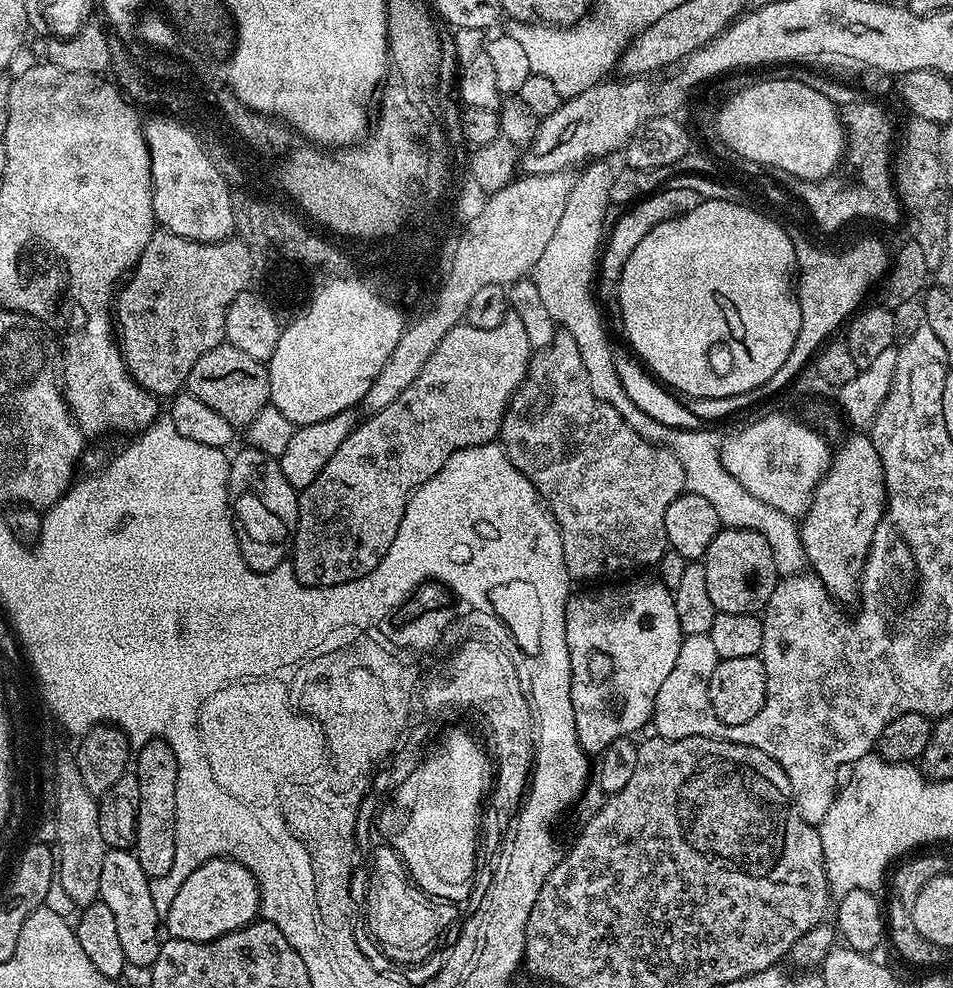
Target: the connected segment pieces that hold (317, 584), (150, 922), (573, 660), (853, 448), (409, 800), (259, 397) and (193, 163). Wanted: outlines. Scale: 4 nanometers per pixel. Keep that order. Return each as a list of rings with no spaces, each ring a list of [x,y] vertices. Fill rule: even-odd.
[[[511,314],[505,316],[502,322],[498,322],[498,326],[494,326],[490,330],[478,330],[478,326],[470,326],[466,322],[456,324],[454,330],[450,330],[446,334],[446,338],[442,338],[442,342],[438,342],[438,350],[434,350],[434,354],[430,354],[430,362],[426,362],[426,366],[422,366],[422,374],[418,374],[418,378],[414,378],[414,382],[410,382],[410,386],[406,386],[406,390],[402,390],[402,394],[398,394],[398,398],[394,398],[394,402],[390,402],[390,406],[386,406],[380,412],[371,413],[365,424],[364,421],[357,423],[356,429],[349,434],[346,442],[342,442],[342,446],[338,446],[334,458],[330,458],[330,462],[326,462],[326,466],[322,466],[322,474],[318,474],[318,478],[314,478],[314,482],[310,482],[310,486],[306,486],[299,493],[300,505],[298,506],[296,539],[292,542],[290,553],[290,563],[293,570],[296,571],[298,579],[311,588],[321,588],[322,586],[338,586],[342,582],[350,582],[370,574],[370,570],[374,570],[378,566],[378,562],[382,562],[382,558],[390,550],[390,546],[394,542],[394,534],[398,534],[398,526],[402,526],[402,518],[406,514],[408,499],[427,480],[434,478],[434,474],[438,474],[438,470],[442,470],[442,466],[446,466],[446,458],[450,458],[450,454],[463,448],[493,443],[499,437],[500,427],[504,421],[504,411],[508,409],[512,395],[516,393],[517,388],[524,381],[528,361],[532,359],[533,355],[534,349],[530,346],[530,338],[526,338],[526,330],[517,316]]]
[[[114,848],[107,853],[107,864],[100,879],[100,900],[114,913],[114,922],[118,929],[118,938],[122,945],[122,954],[126,954],[129,965],[134,969],[151,969],[158,958],[162,943],[162,914],[150,898],[150,877],[138,866],[135,851],[126,848]]]
[[[659,579],[644,580],[641,584],[616,584],[597,592],[569,595],[566,602],[566,646],[570,658],[570,698],[573,702],[577,742],[585,753],[599,754],[623,736],[632,736],[651,721],[654,702],[662,682],[666,682],[685,634],[678,626],[678,610],[674,610],[674,592]]]
[[[852,435],[856,436],[835,449],[832,465],[814,490],[810,506],[798,524],[807,567],[841,606],[857,603],[864,560],[888,502],[882,458],[878,458],[878,450],[874,450],[871,435]]]
[[[456,726],[456,736],[452,736],[452,744],[444,744],[408,784],[402,786],[396,799],[392,799],[392,808],[386,808],[381,821],[374,828],[384,828],[388,840],[404,852],[404,860],[412,864],[408,872],[416,872],[416,880],[428,888],[428,892],[440,892],[440,896],[473,895],[472,879],[476,876],[476,843],[480,840],[481,812],[484,809],[483,800],[489,794],[492,786],[493,771],[491,760],[480,745],[475,735],[471,736],[463,727]]]
[[[227,342],[214,346],[214,350],[206,350],[206,354],[194,362],[194,370],[190,370],[186,388],[194,398],[206,402],[210,410],[222,414],[222,418],[234,426],[247,426],[270,404],[267,367],[261,361],[250,358],[250,354],[238,350],[238,346]]]
[[[161,115],[144,124],[144,140],[152,153],[150,174],[157,225],[163,231],[203,244],[229,239],[236,232],[236,224],[231,190],[223,171],[218,166],[216,169],[199,138],[186,125]]]

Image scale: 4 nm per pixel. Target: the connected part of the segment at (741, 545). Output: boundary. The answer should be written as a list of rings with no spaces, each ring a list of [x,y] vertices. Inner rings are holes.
[[[721,527],[720,533],[710,542],[702,561],[706,570],[706,591],[710,593],[710,602],[714,602],[717,612],[726,614],[760,614],[770,602],[770,594],[774,594],[778,573],[774,566],[774,550],[770,550],[770,542],[762,538],[752,528]]]

